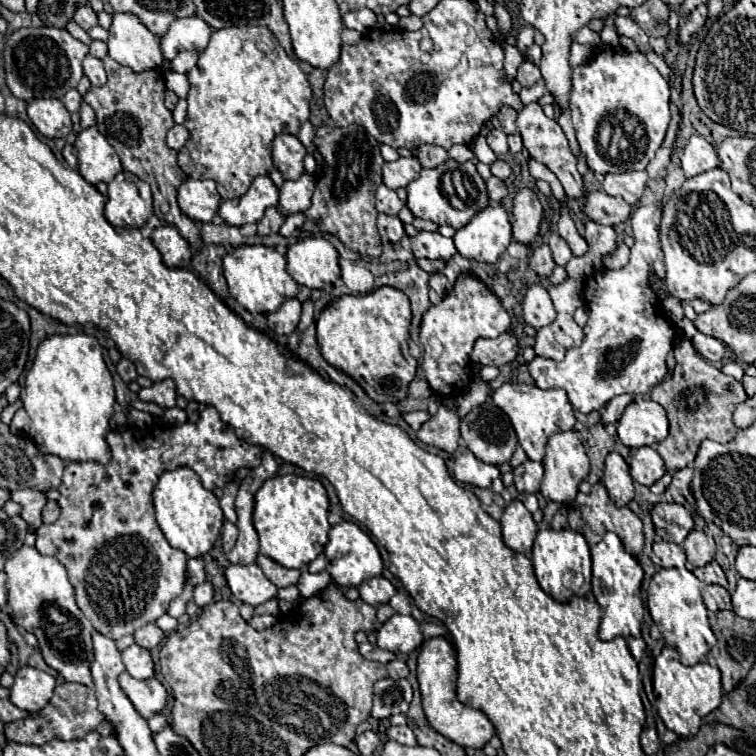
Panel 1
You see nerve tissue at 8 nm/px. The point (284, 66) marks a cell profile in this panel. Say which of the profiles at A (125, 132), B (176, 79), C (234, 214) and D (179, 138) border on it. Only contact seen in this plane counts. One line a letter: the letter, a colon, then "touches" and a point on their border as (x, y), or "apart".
A: touches (181, 166)
B: touches (188, 86)
C: touches (247, 188)
D: touches (189, 136)

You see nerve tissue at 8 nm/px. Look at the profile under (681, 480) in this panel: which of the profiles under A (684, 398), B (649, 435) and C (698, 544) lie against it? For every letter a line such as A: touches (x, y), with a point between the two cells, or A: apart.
A: touches (681, 468)
B: apart
C: apart

